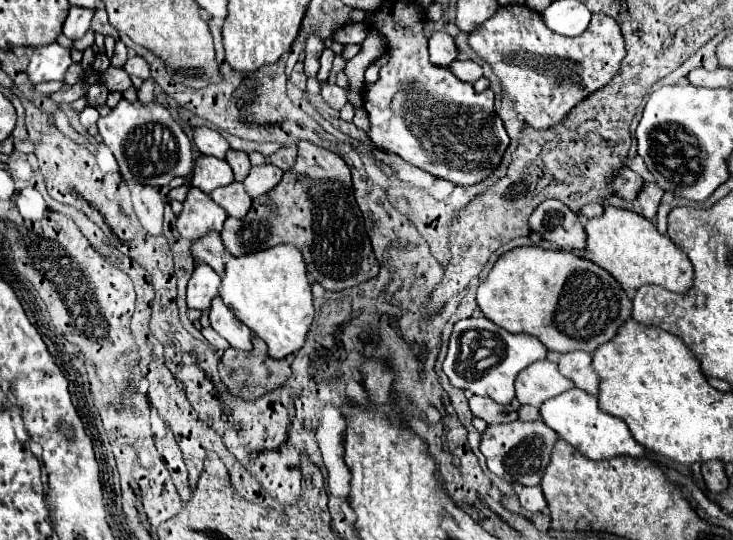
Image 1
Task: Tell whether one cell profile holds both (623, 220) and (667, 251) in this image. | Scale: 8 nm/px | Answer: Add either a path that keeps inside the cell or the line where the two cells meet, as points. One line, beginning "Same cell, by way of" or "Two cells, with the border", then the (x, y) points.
Same cell, by way of (658, 257)

